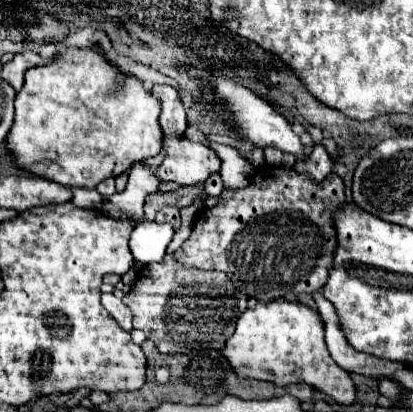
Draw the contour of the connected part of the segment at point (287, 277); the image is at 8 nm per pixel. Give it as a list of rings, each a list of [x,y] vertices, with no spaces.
[[[261,165],[249,187],[223,191],[223,203],[197,215],[191,237],[175,251],[177,261],[223,271],[241,293],[263,303],[285,297],[289,289],[295,293],[321,289],[337,251],[333,211],[345,201],[345,185],[337,173],[329,173],[319,183],[303,179],[311,177],[295,169]]]

